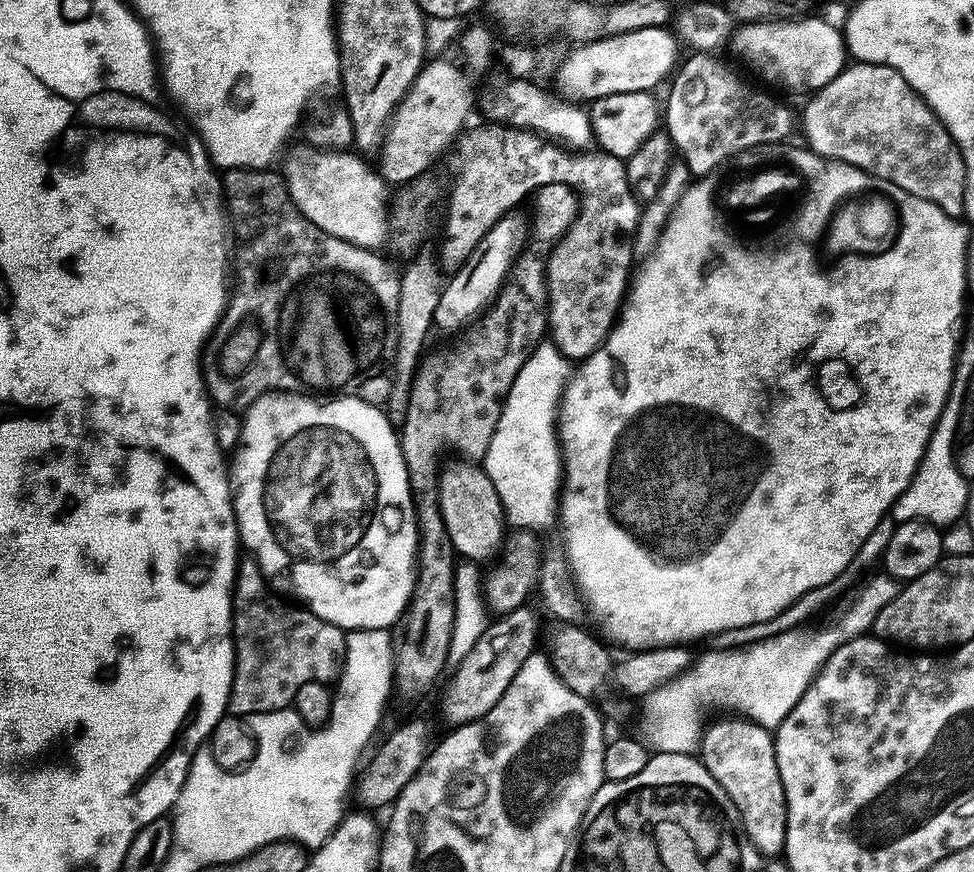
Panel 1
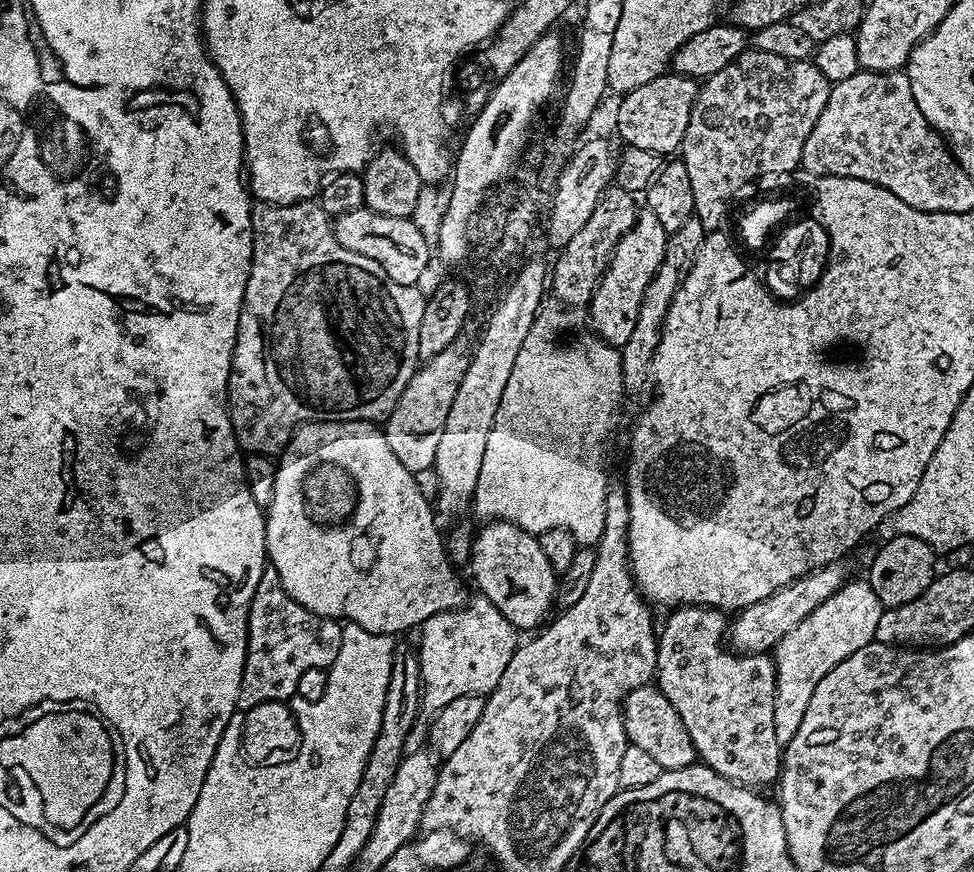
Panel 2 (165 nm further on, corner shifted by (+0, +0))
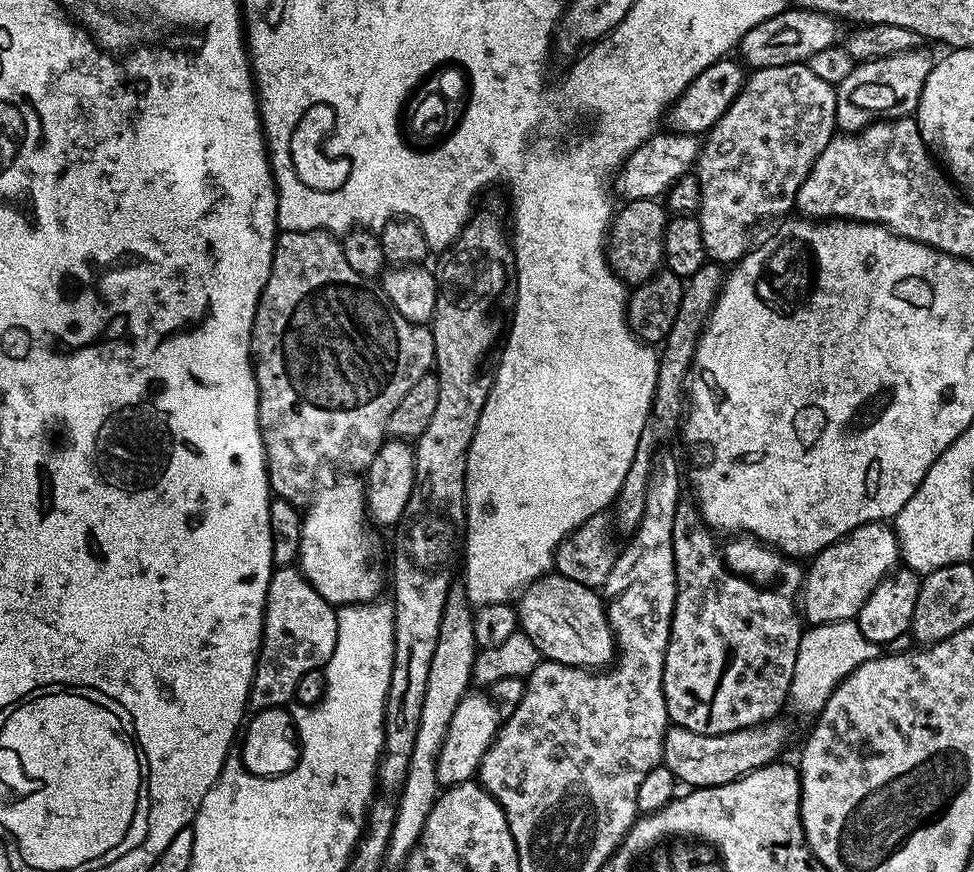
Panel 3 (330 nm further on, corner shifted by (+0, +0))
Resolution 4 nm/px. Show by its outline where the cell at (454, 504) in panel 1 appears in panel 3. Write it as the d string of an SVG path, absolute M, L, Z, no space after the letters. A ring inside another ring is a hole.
M549 574L528 585L514 607L519 631L533 640L543 659L589 670L600 670L613 663L616 639L612 636L606 605L597 589L582 586L582 582L570 582L565 576Z

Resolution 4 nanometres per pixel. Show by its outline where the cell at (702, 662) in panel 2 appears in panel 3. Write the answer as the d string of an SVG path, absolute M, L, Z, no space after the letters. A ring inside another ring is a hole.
M681 502L674 514L674 570L676 571L676 601L672 615L672 629L666 646L664 663L664 697L668 719L677 728L693 728L698 734L726 734L740 728L752 728L775 720L781 715L780 707L789 699L791 679L795 674L795 660L798 658L799 642L802 635L801 617L798 615L798 597L802 592L805 569L799 568L793 557L784 555L779 548L765 544L763 540L747 534L732 534L721 539L705 524L700 510L692 502Z

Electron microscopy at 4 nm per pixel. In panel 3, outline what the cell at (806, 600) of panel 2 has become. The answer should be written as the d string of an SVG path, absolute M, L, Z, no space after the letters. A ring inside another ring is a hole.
M887 523L863 524L811 557L802 585L802 616L809 625L855 621L870 594L897 567L900 547Z

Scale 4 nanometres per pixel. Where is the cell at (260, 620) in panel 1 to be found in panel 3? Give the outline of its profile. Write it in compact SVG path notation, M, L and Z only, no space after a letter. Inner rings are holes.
M280 566L273 571L264 603L264 633L248 695L249 709L261 712L267 708L285 707L296 695L298 678L315 668L323 669L338 642L336 614L334 605L314 590L299 567Z

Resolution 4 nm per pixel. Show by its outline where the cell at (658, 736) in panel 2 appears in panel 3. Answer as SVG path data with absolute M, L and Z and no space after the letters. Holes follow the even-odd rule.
M783 719L767 720L764 724L756 724L752 728L740 728L737 732L726 734L698 734L693 728L669 727L664 733L663 767L671 770L681 785L693 788L713 788L734 782L754 770L767 764L777 763L781 759L780 751L788 744L788 728Z

